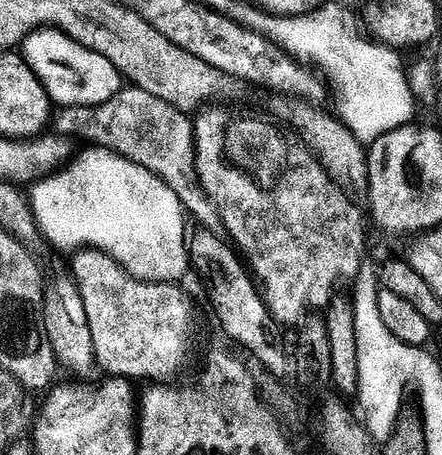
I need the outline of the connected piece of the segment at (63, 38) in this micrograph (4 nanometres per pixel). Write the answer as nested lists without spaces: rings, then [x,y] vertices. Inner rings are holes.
[[[54,31],[53,48],[26,52],[25,58],[42,81],[52,103],[58,107],[95,107],[119,93],[125,80],[107,56],[83,46],[63,31]]]

